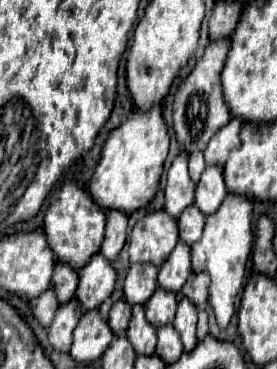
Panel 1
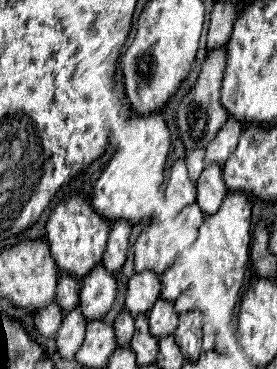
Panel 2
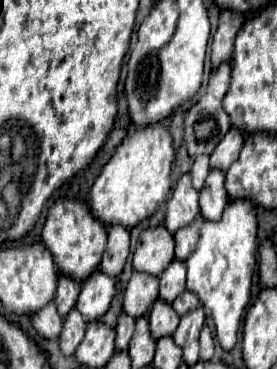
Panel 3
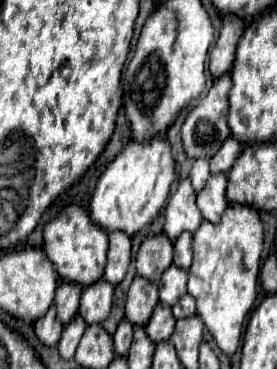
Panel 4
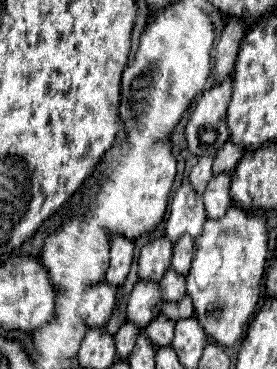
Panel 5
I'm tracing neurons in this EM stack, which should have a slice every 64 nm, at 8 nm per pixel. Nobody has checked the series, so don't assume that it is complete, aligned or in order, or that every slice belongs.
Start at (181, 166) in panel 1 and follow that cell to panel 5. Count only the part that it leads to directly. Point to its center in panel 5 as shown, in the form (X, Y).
(187, 215)

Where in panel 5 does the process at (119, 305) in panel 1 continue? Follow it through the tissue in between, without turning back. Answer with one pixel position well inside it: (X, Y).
(126, 337)

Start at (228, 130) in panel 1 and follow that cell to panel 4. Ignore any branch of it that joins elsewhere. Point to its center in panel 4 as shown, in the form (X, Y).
(230, 152)

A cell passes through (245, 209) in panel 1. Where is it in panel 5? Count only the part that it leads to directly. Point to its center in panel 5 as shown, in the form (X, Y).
(230, 256)

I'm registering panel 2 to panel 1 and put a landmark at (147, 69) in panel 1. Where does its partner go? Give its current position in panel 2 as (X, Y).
(145, 65)

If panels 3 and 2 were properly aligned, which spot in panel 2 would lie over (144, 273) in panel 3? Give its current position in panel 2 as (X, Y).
(146, 277)

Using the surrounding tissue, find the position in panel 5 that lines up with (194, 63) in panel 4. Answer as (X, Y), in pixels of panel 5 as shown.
(196, 59)

